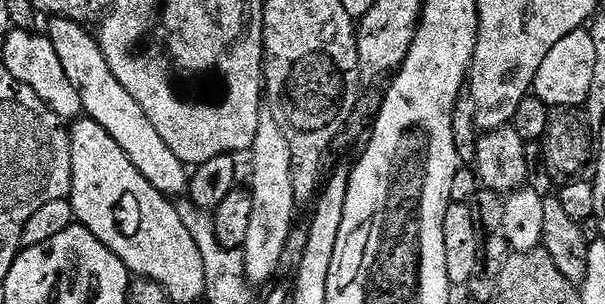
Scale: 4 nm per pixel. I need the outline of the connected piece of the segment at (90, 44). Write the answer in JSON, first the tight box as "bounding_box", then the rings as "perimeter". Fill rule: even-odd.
{"bounding_box":[45,17,189,199],"perimeter":[[[57,17],[45,29],[45,35],[53,43],[53,51],[57,51],[57,59],[61,59],[61,67],[65,67],[65,75],[69,75],[69,83],[77,87],[81,95],[84,114],[90,120],[96,121],[109,135],[113,135],[113,143],[129,155],[129,163],[145,175],[145,179],[156,191],[168,199],[186,194],[189,180],[188,166],[183,164],[173,151],[169,151],[169,143],[157,135],[157,127],[149,123],[149,115],[141,111],[141,103],[117,83],[117,75],[109,71],[109,63],[105,55],[99,50],[98,40],[93,36],[90,28],[84,27],[78,21],[70,21],[67,17]]]}

